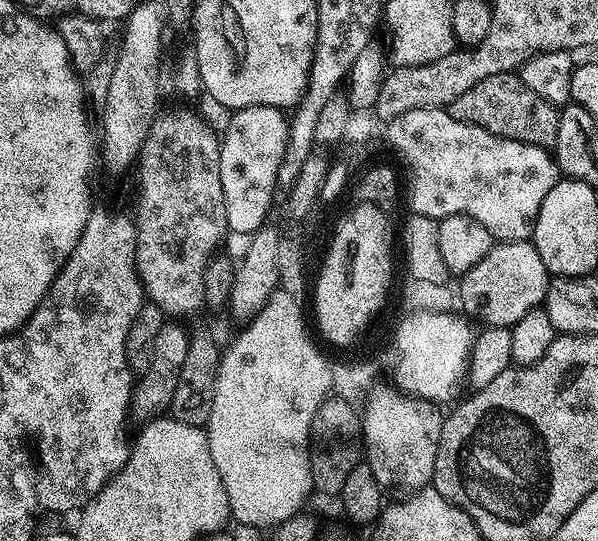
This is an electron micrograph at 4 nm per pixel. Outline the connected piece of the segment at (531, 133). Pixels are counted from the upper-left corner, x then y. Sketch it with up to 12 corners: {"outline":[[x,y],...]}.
{"outline":[[514,72],[456,96],[456,120],[501,138],[556,144],[559,107]]}

